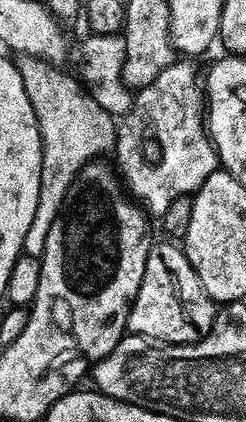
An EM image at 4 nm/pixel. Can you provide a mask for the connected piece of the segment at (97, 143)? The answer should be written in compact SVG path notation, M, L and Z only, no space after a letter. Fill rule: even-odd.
M19 57L16 65L20 80L24 80L24 92L28 92L32 112L36 112L42 137L38 218L46 220L58 213L78 171L95 156L101 155L98 153L105 146L107 149L117 142L116 118L94 102L93 96L86 92L74 74L58 74L62 72L34 57Z

